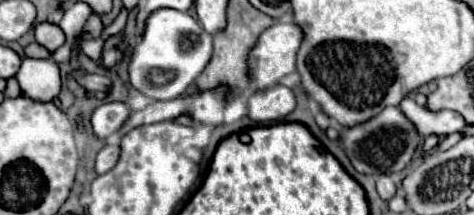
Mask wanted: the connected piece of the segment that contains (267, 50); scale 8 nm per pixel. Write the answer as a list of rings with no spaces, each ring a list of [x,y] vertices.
[[[276,21],[266,29],[248,57],[258,87],[272,87],[284,75],[296,71],[296,53],[302,43],[302,29],[294,21]]]

